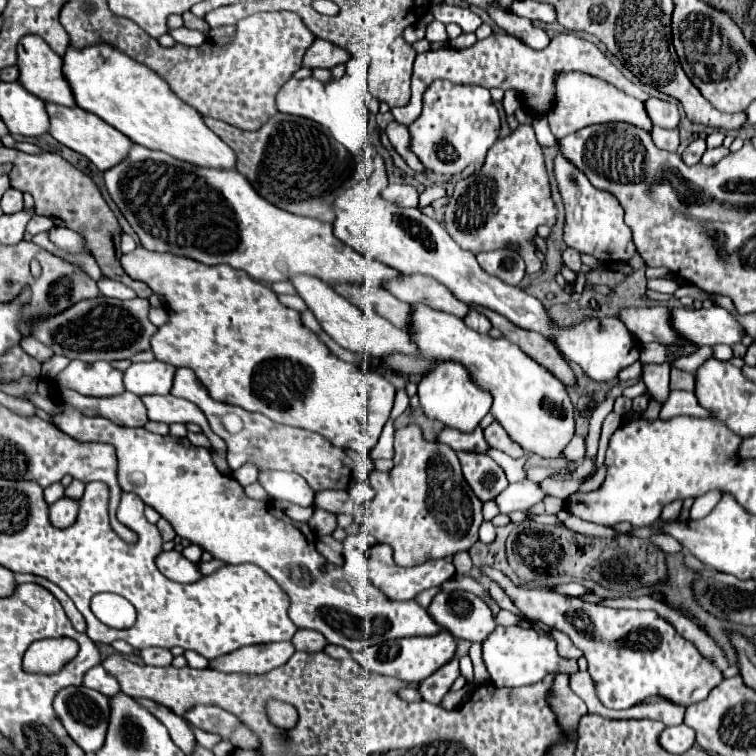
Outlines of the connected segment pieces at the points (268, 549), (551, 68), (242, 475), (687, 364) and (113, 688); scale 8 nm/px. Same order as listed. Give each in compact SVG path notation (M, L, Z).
M54 386L54 390L50 390L50 396L62 404L62 410L58 414L50 414L52 416L50 422L54 426L58 426L58 430L62 430L64 434L68 434L70 438L74 438L78 442L112 444L116 448L116 456L118 456L118 484L120 484L120 488L124 492L138 494L144 504L152 506L162 518L166 518L172 524L172 528L176 530L176 534L180 538L188 540L190 544L200 546L202 550L210 552L216 560L222 560L226 564L230 564L230 562L252 562L252 564L258 564L262 570L266 570L280 584L280 588L288 594L288 598L290 598L288 616L298 628L318 630L326 636L326 640L330 644L344 646L350 652L360 652L360 650L364 650L372 644L382 644L382 642L392 640L392 638L432 636L432 634L438 634L442 630L438 624L432 622L428 612L418 602L414 602L414 600L408 600L408 602L390 600L386 594L382 594L372 584L370 564L368 564L368 552L370 552L372 546L366 548L366 556L364 556L366 572L348 574L344 570L346 558L344 558L343 566L338 568L334 564L328 564L326 558L316 550L316 544L314 544L316 534L314 534L314 530L310 530L308 524L290 520L288 516L284 516L284 512L280 508L268 506L270 502L260 502L260 500L248 498L244 494L242 486L232 476L220 474L216 470L216 466L212 464L212 456L206 448L196 448L186 438L176 438L176 436L170 436L170 434L160 436L160 434L152 434L144 428L122 428L122 426L116 426L114 422L110 422L108 418L102 418L102 416L84 416L80 410L62 402L56 386Z
M492 34L486 40L478 40L474 46L464 50L440 48L418 54L412 72L412 98L404 108L392 108L392 116L396 122L410 126L420 116L422 94L434 80L450 80L454 84L476 84L484 88L514 90L518 92L518 98L526 112L530 112L534 118L546 116L554 108L556 76L560 72L584 72L596 78L604 78L624 94L634 96L642 102L646 102L652 96L648 90L628 80L592 42L576 34L558 34L544 50L532 50L530 46L508 34Z
M242 466L242 468L238 468L238 470L234 470L232 472L232 476L246 488L248 484L254 484L254 482L258 482L258 470L254 468L254 466Z
M701 347L694 354L676 360L671 363L670 366L685 372L695 373L698 368L712 356L713 349L711 347Z
M98 664L98 666L94 666L94 668L90 668L86 674L84 674L84 680L82 680L82 684L86 686L86 688L92 688L92 690L98 690L98 692L102 692L104 696L108 696L108 698L112 698L112 694L116 692L120 692L120 686L118 686L118 682Z

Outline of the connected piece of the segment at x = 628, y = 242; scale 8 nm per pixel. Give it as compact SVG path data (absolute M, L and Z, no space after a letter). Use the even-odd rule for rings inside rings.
M558 154L554 162L554 172L566 206L564 242L580 250L582 254L596 256L596 260L602 260L606 264L628 262L636 252L636 246L632 242L632 232L624 222L624 210L620 202L616 202L616 198L610 192L594 188L590 180L576 166L572 166L562 154Z

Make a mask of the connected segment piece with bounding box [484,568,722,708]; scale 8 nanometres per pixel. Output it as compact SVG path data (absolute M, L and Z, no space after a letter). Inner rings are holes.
M484 568L484 576L488 576L490 580L496 580L506 590L506 594L518 606L522 616L526 616L528 620L552 626L552 628L564 632L566 636L570 636L574 646L584 652L584 656L588 660L588 672L596 684L598 696L600 696L602 704L608 708L630 708L630 706L634 706L634 704L638 704L650 696L658 696L658 694L676 702L676 704L690 706L694 702L704 700L710 694L710 690L722 682L722 672L712 662L704 660L700 656L700 652L688 640L678 636L678 632L666 620L662 620L656 612L650 612L650 610L648 612L646 610L614 610L614 608L604 608L600 604L582 602L580 598L560 596L560 594L552 592L550 588L514 586L496 568Z

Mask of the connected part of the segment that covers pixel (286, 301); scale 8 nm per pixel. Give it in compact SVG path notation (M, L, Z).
M282 294L282 296L278 296L278 300L280 300L284 306L294 308L294 310L298 310L298 312L304 312L304 310L306 310L306 304L304 304L304 302L302 302L302 298L298 298L298 296Z

